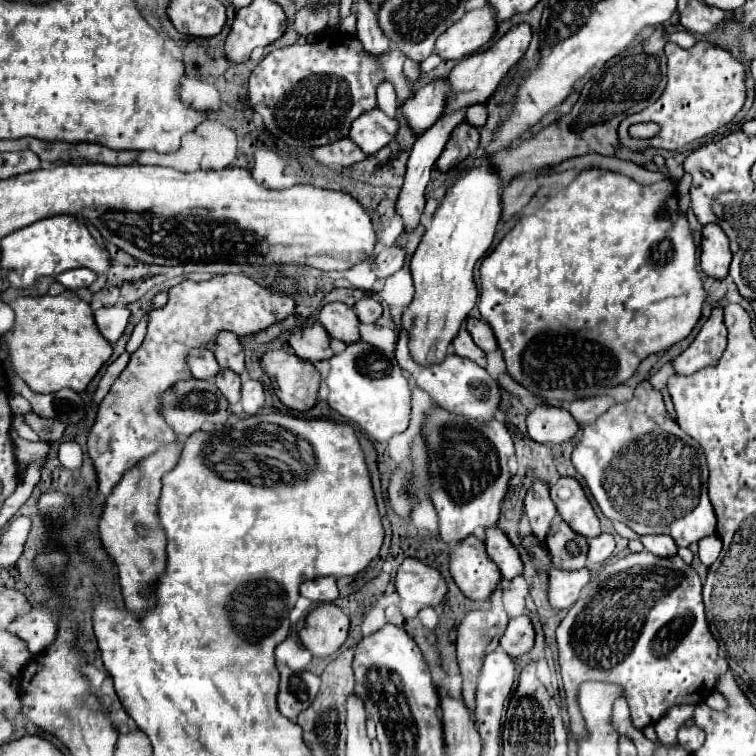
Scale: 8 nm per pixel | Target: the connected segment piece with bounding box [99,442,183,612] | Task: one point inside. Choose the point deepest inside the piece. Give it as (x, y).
(139, 561)

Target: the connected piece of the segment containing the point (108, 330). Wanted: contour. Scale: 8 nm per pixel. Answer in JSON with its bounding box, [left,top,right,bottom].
[95,306,129,344]

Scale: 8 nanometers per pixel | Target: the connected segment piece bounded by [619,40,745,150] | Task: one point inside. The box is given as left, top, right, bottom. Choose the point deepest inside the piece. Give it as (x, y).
(706, 89)

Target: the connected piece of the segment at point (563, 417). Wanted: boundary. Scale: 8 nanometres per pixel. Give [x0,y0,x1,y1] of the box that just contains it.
[527,404,579,444]

